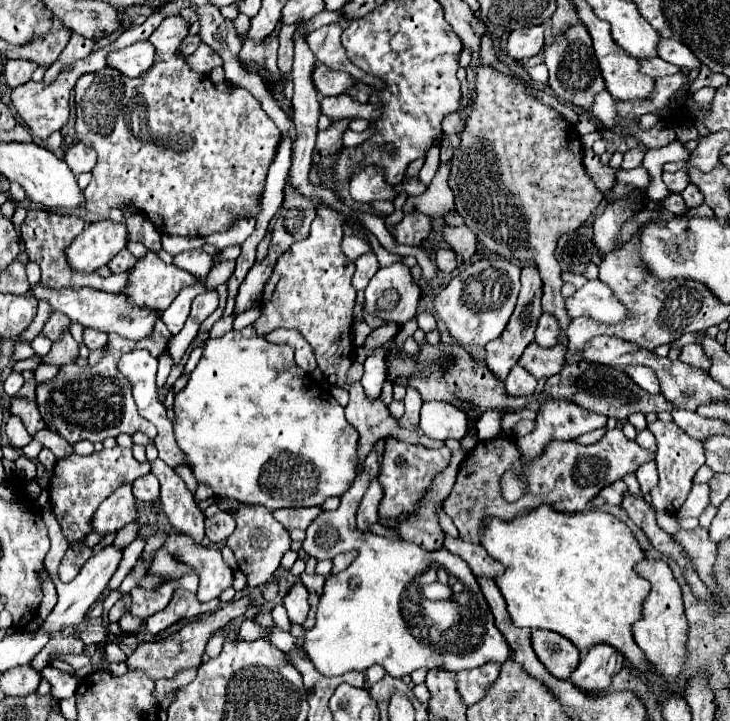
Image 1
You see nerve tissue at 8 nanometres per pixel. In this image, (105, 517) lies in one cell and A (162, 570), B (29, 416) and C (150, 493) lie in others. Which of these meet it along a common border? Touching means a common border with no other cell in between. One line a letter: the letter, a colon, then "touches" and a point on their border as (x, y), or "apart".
A: apart
B: apart
C: touches (132, 492)

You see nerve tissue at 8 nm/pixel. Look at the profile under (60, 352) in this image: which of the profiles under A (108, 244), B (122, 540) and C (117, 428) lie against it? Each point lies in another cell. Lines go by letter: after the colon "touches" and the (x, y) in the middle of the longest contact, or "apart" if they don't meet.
A: apart
B: apart
C: touches (67, 363)

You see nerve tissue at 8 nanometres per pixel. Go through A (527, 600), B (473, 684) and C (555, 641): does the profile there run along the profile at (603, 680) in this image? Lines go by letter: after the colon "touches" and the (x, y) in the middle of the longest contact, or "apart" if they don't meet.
A: touches (600, 642)
B: apart
C: touches (576, 666)

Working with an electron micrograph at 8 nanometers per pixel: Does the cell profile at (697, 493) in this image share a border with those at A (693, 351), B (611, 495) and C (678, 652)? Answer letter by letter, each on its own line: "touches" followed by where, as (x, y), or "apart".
A: apart
B: apart
C: apart

